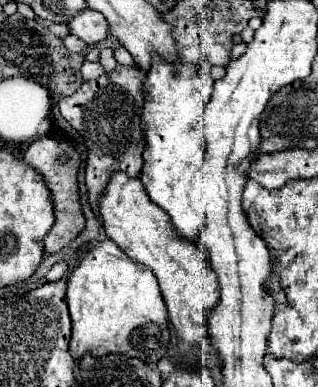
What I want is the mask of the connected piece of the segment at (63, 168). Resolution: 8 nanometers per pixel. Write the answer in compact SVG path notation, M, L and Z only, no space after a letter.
M49 136L31 142L29 148L25 150L23 158L25 158L25 162L29 166L33 166L37 172L41 172L45 176L47 186L51 190L57 220L55 220L55 226L51 228L51 232L45 236L43 244L45 244L47 254L59 252L69 242L73 242L77 238L77 234L83 230L83 226L85 226L83 210L81 210L81 202L79 202L79 182L77 182L81 158L79 158L77 150L67 140L55 140L55 138L49 138Z

